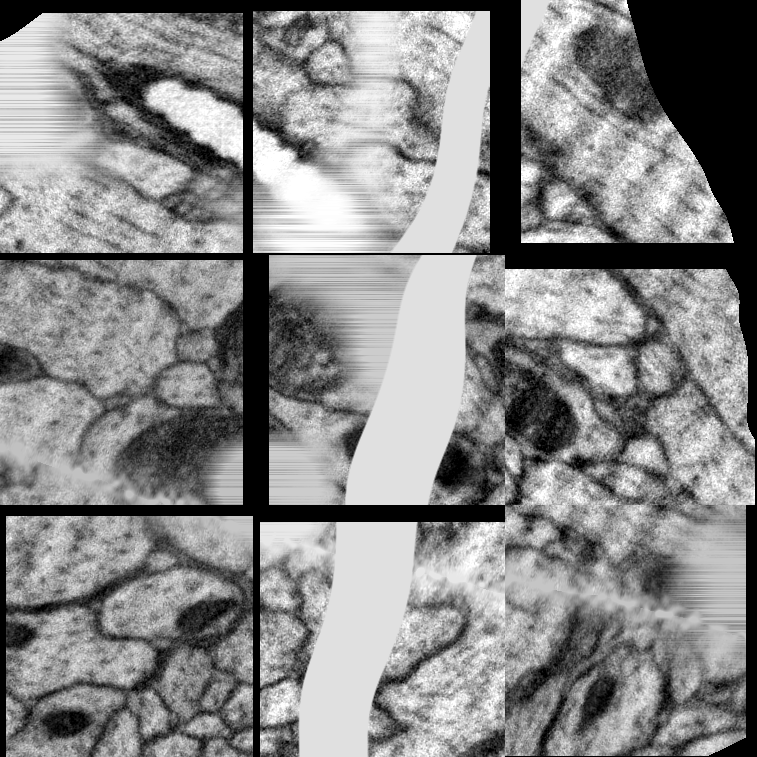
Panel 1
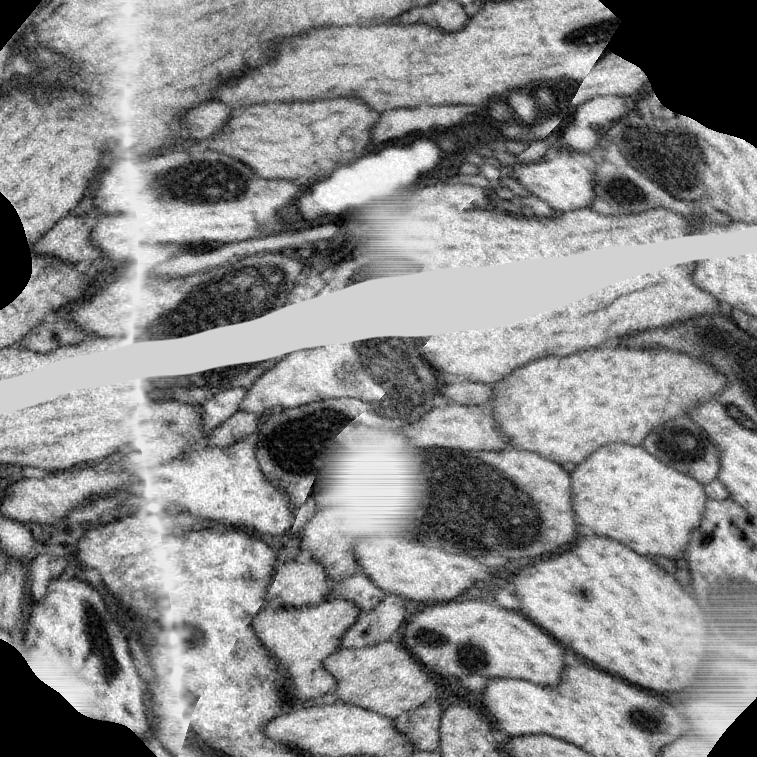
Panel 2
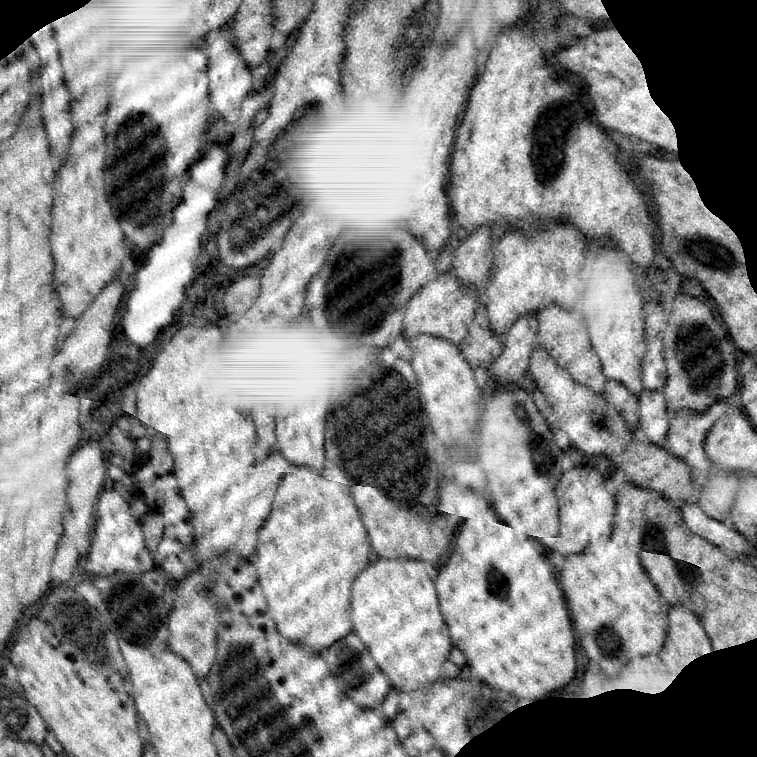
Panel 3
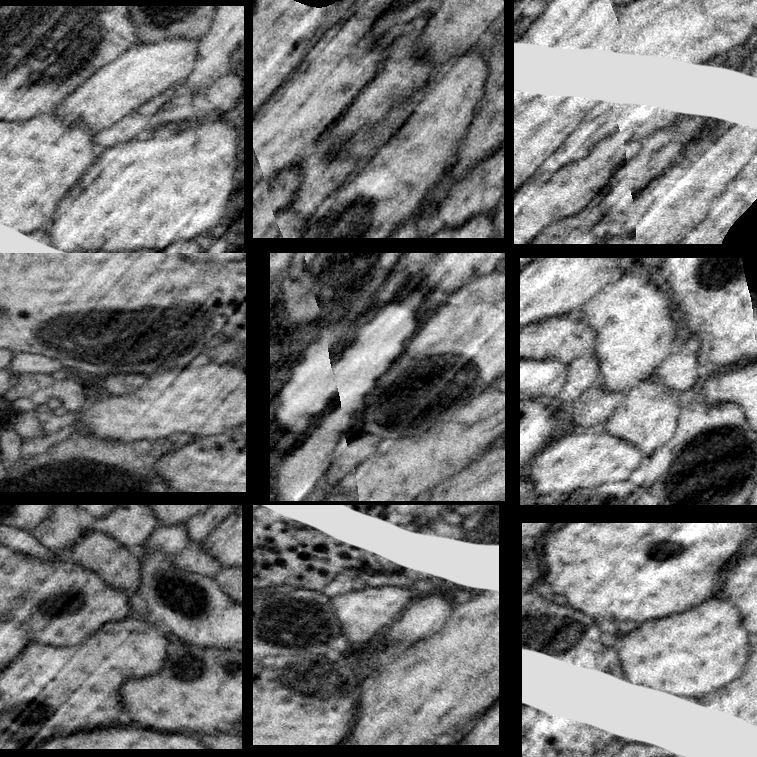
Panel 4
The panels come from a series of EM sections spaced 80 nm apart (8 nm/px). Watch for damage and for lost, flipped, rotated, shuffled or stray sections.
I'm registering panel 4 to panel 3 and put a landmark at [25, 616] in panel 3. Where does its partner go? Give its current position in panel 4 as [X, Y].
[340, 718]

